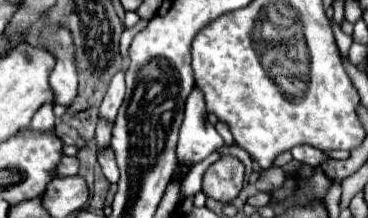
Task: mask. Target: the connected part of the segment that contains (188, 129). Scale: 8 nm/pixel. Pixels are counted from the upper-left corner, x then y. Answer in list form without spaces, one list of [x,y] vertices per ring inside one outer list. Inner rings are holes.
[[[195,86],[185,104],[185,120],[179,132],[177,158],[179,162],[197,164],[221,146],[223,146],[223,138],[219,136],[215,126],[207,122],[205,98],[201,90]]]

